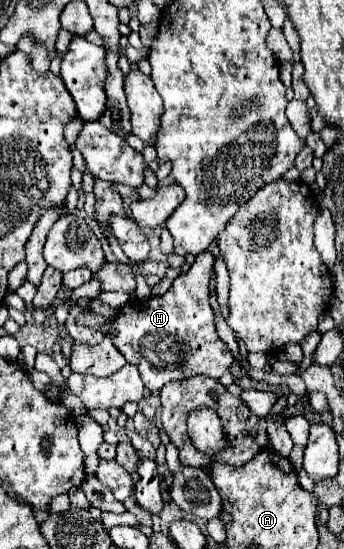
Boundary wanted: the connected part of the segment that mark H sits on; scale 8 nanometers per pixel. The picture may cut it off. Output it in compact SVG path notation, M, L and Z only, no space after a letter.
M203 251L197 255L191 269L183 275L179 275L169 291L163 297L149 297L149 299L133 299L125 303L121 309L117 309L117 315L107 329L107 335L111 337L113 345L121 351L121 355L135 367L139 367L139 373L143 377L143 383L149 391L159 391L163 385L171 381L181 381L193 375L209 375L213 379L219 379L233 363L233 355L227 349L227 345L219 339L215 331L213 321L213 309L209 305L209 273L213 269L213 255Z

